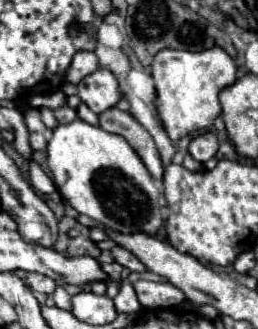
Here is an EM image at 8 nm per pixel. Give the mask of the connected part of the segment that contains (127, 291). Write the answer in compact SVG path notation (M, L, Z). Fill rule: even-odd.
M122 283L118 295L114 297L114 307L118 313L140 313L142 305L138 303L136 291L130 283Z

